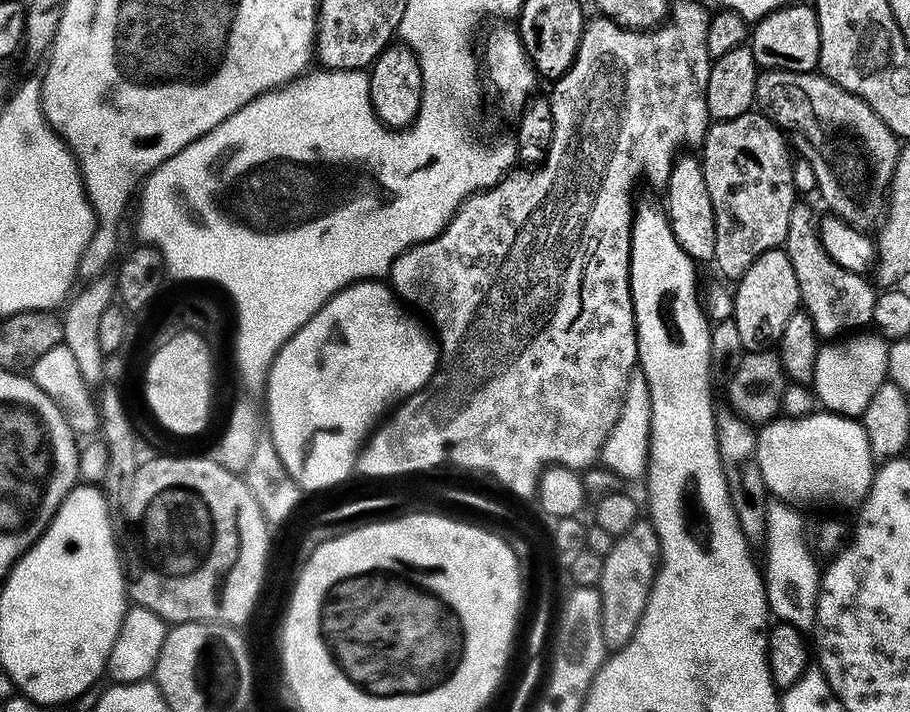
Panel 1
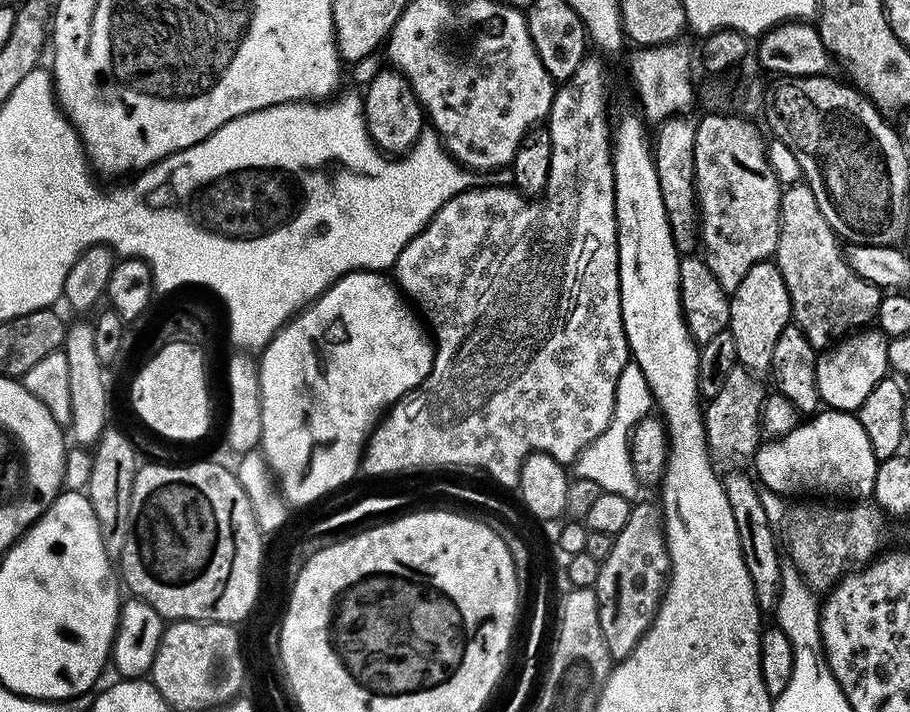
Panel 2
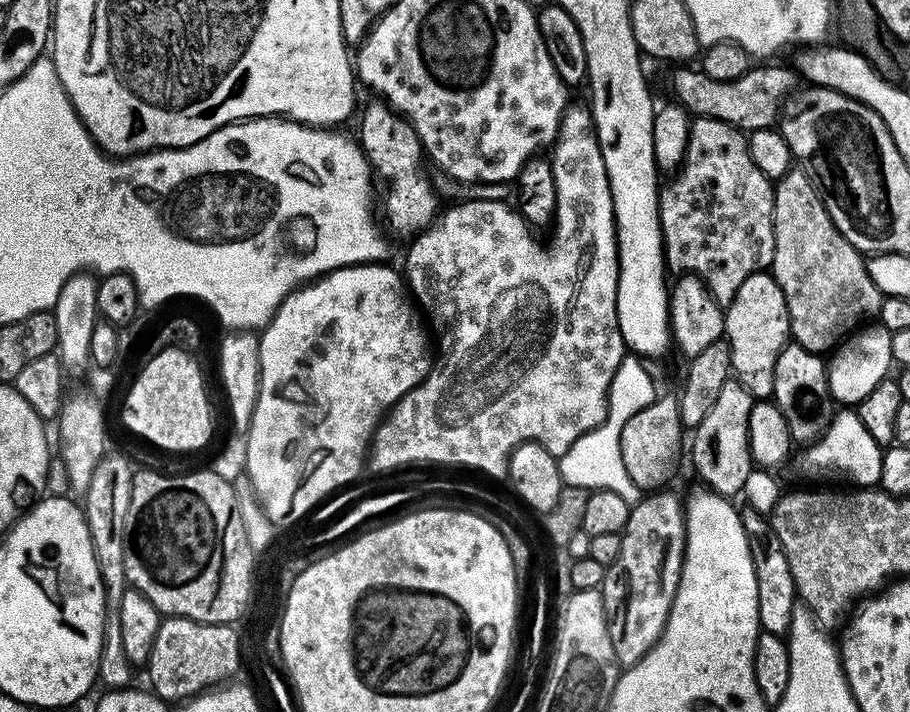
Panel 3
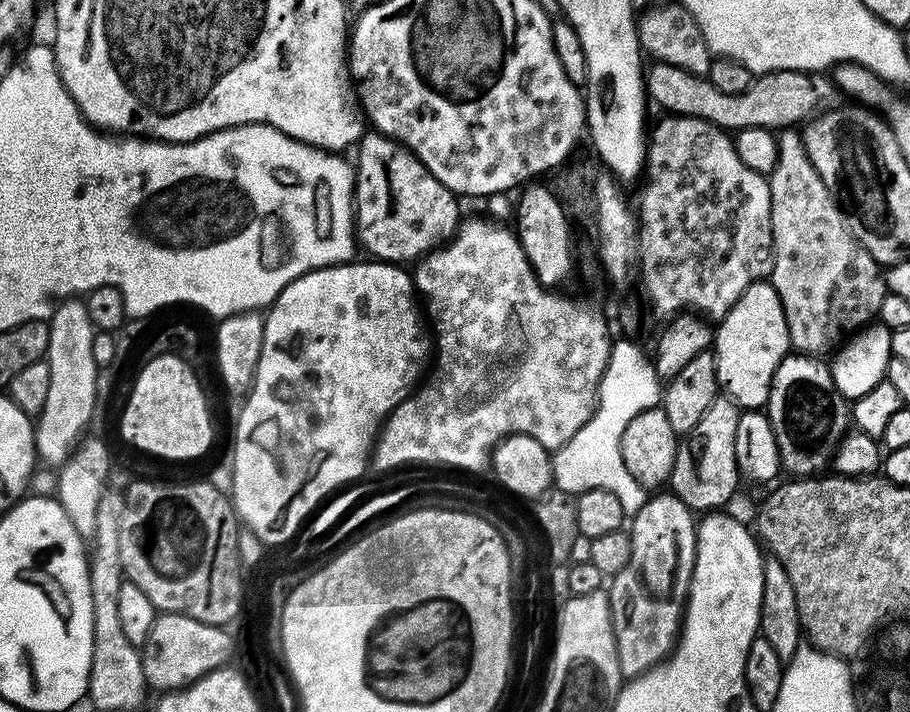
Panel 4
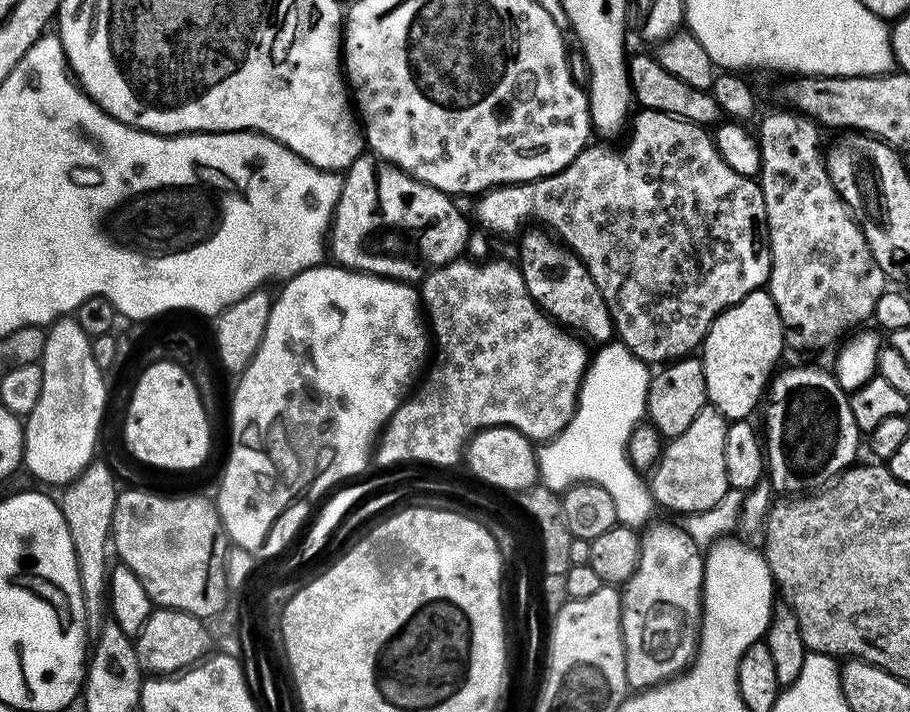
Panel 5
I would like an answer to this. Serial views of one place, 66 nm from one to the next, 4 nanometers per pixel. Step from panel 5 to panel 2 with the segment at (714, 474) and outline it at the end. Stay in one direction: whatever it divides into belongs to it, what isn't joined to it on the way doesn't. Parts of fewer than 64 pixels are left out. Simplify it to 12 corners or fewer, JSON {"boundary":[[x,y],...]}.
{"boundary":[[738,366],[703,409],[713,461],[755,457],[766,389]]}

